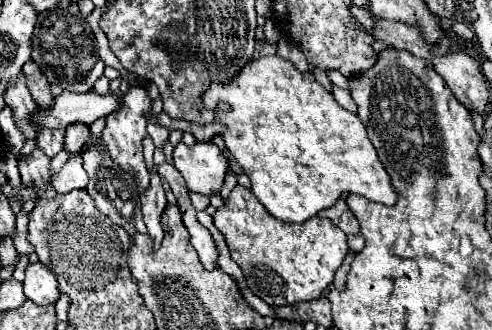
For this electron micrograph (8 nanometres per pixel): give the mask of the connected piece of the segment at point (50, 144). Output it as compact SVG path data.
M40 128L36 146L38 146L48 158L54 158L60 150L64 150L64 130Z

